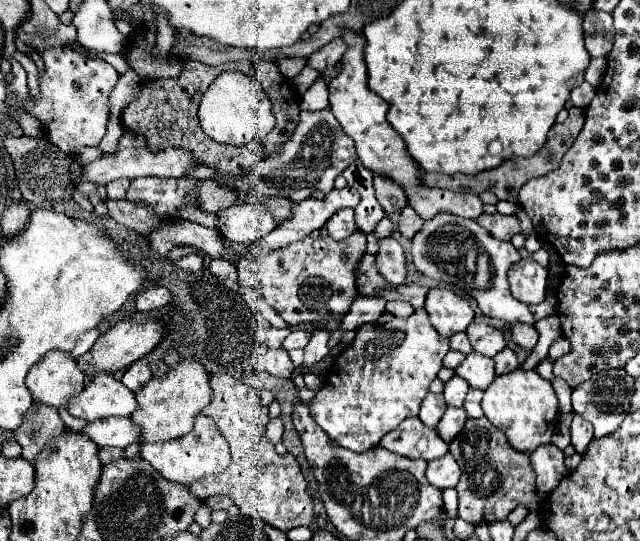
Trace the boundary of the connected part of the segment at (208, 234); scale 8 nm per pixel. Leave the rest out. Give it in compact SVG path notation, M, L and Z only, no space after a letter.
M183 219L165 221L155 233L149 235L149 243L151 251L161 257L167 257L167 253L175 245L193 245L197 249L203 249L213 259L221 257L223 251L223 241L219 231Z

